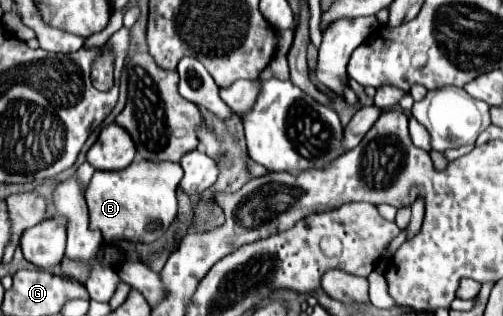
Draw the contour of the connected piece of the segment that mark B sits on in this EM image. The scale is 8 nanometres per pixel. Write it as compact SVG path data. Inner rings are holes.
M136 158L128 168L106 172L96 170L88 188L86 204L90 212L90 228L100 230L104 242L130 240L154 242L166 234L176 218L176 188L182 180L182 166L176 162L152 162Z

